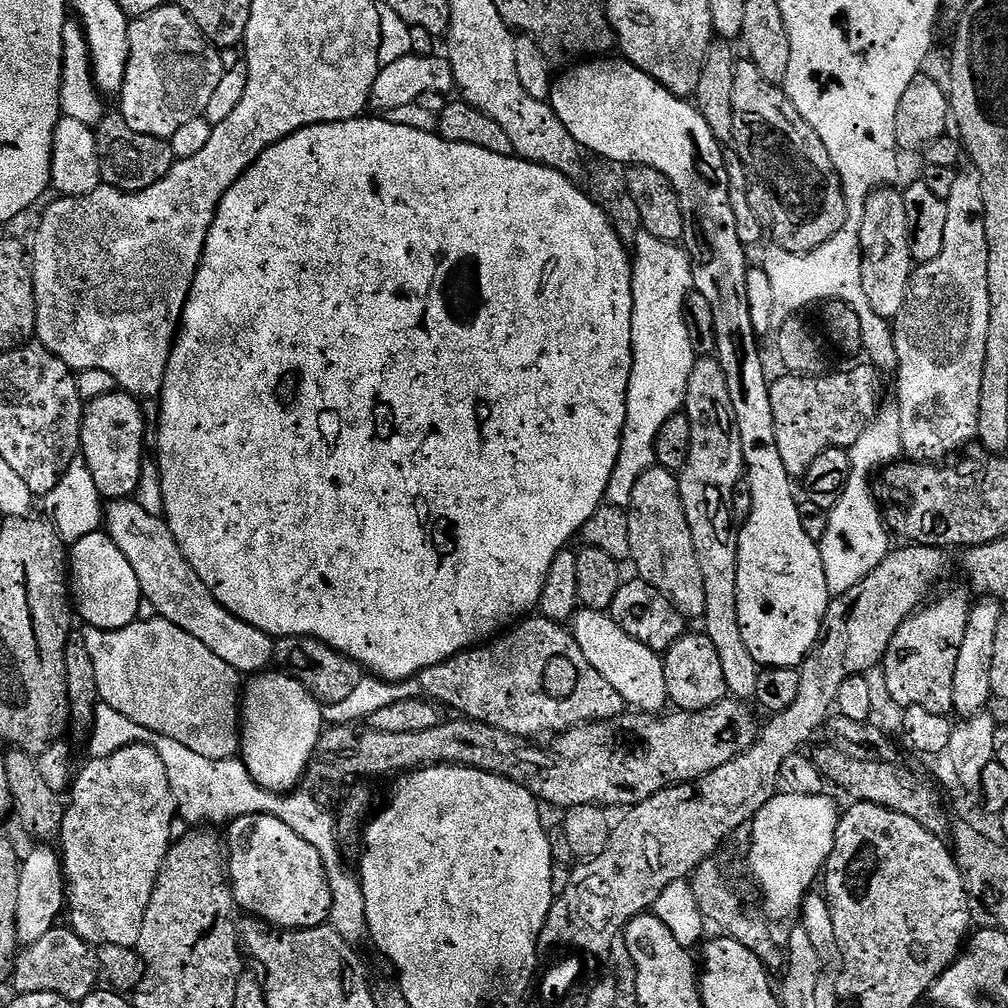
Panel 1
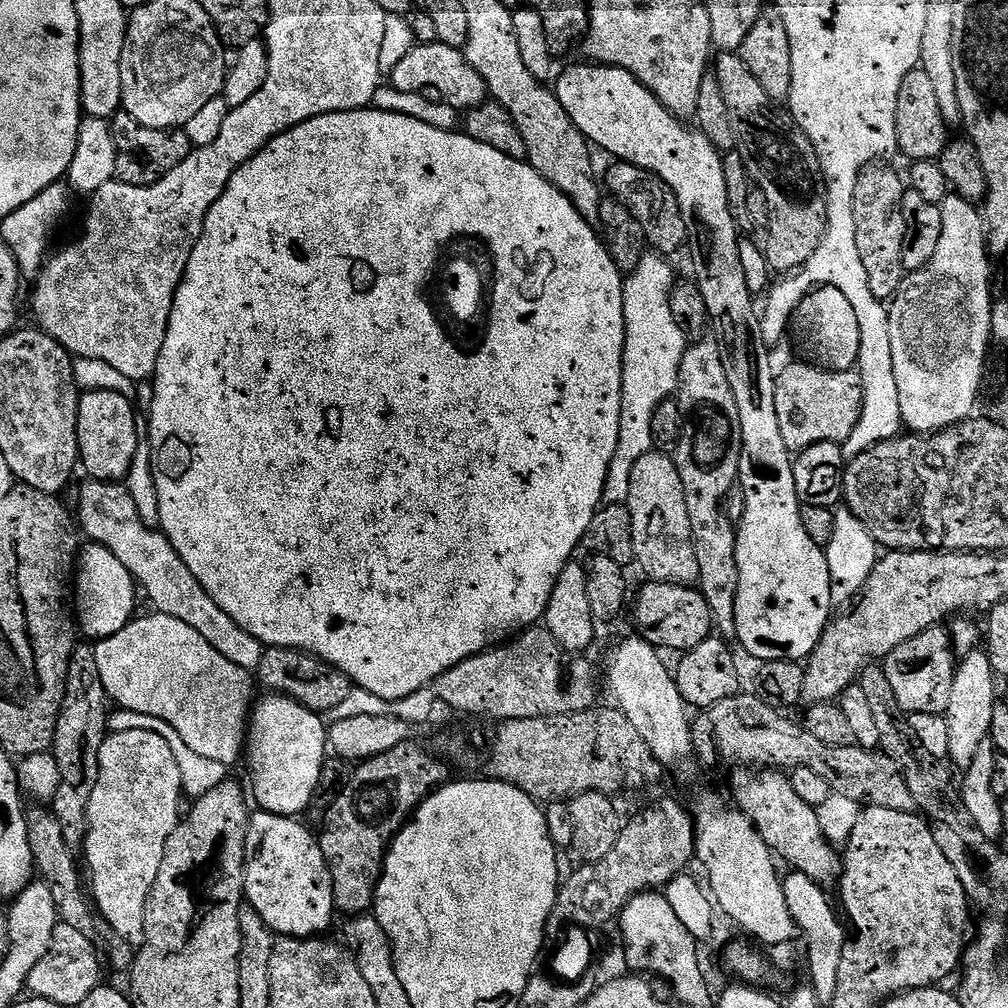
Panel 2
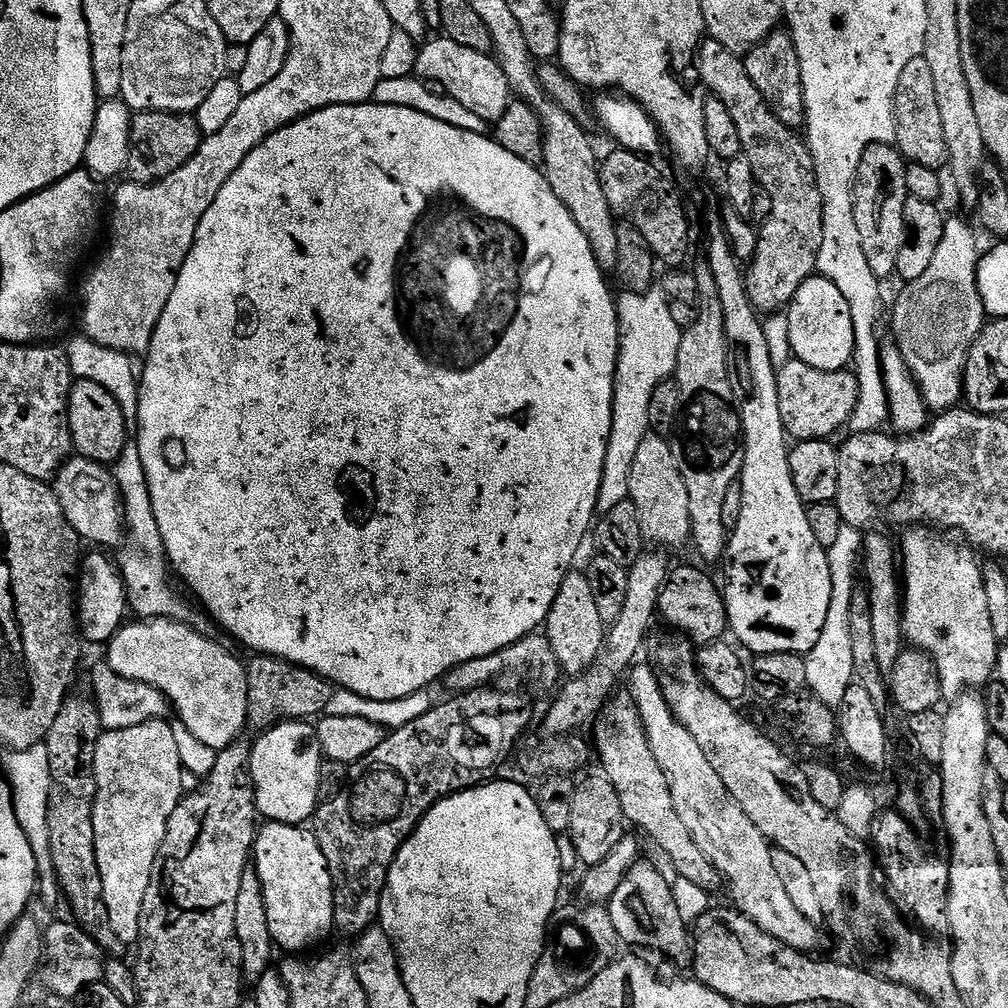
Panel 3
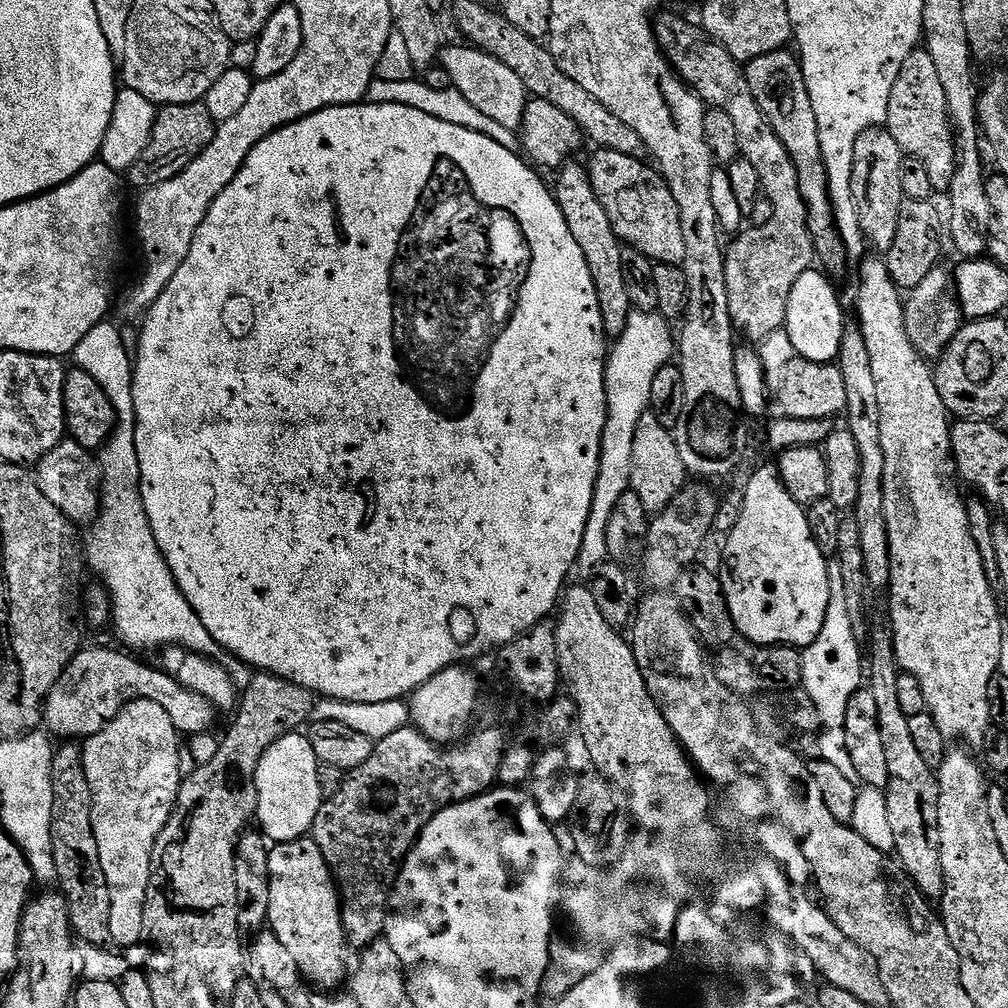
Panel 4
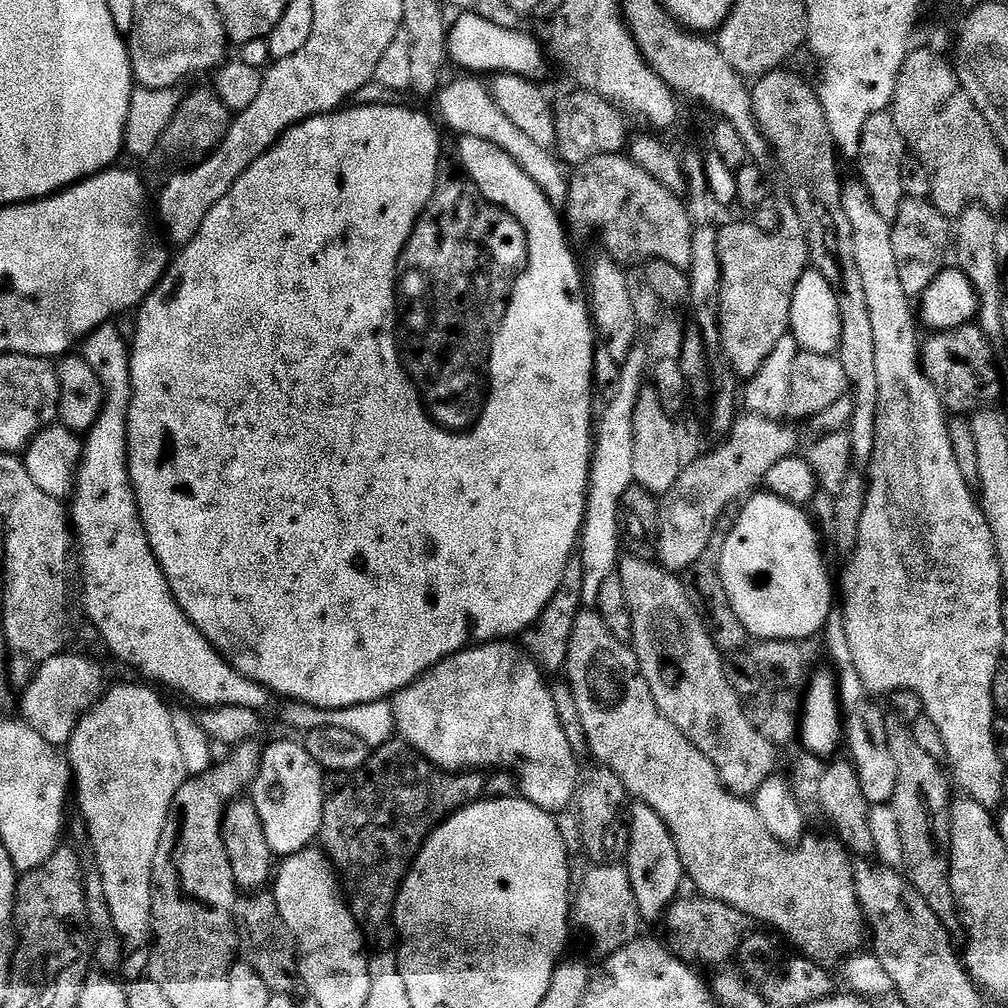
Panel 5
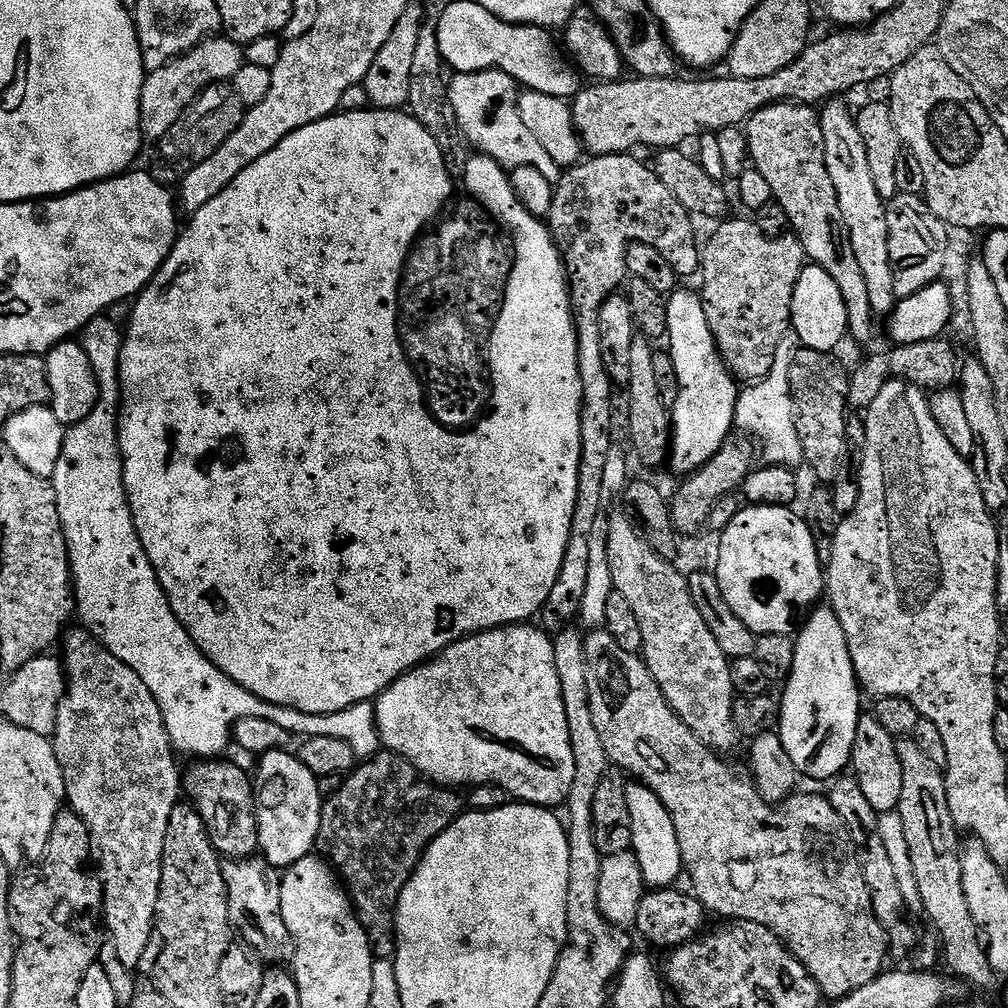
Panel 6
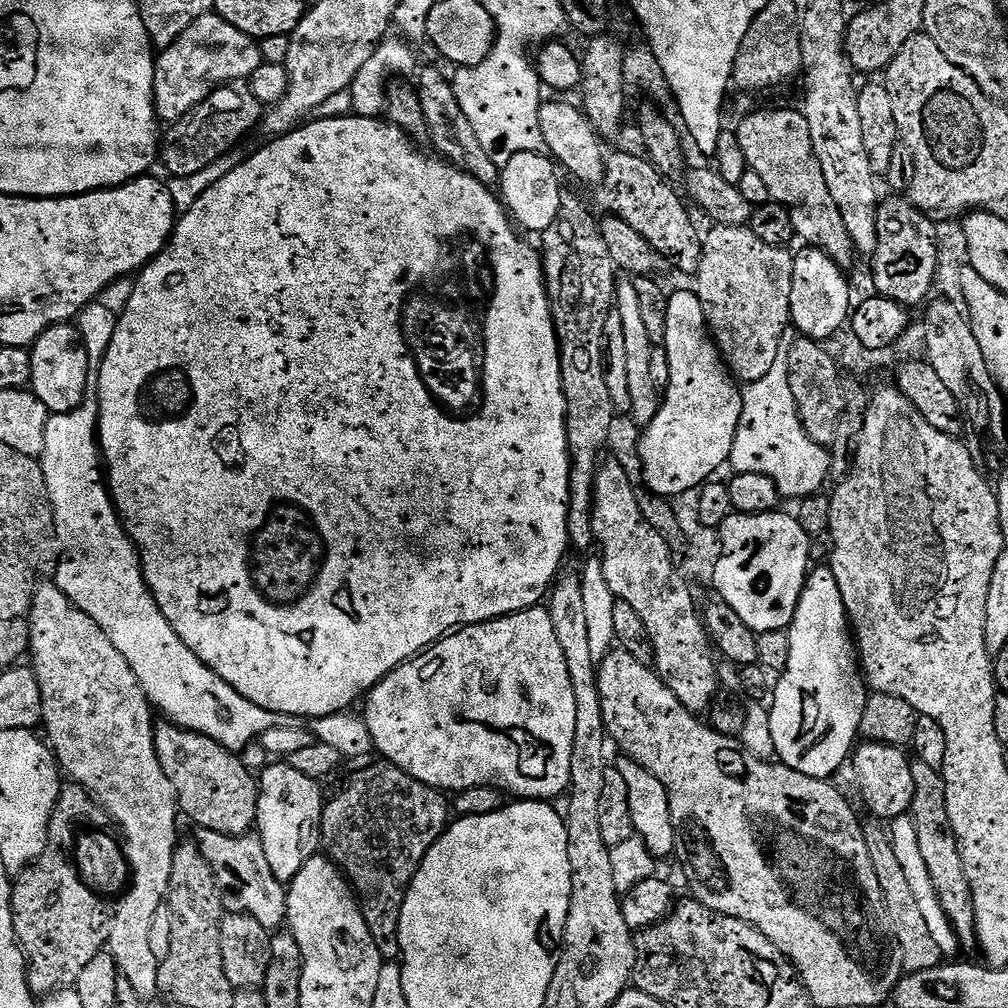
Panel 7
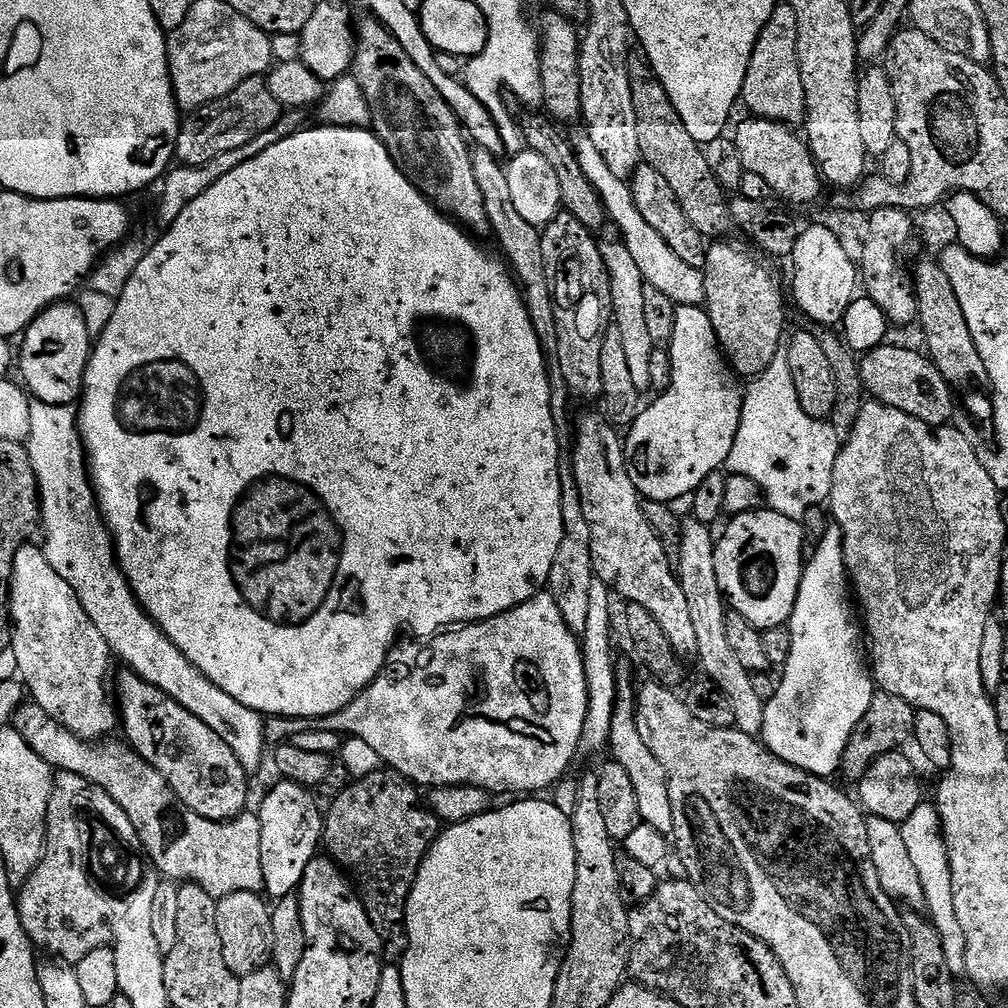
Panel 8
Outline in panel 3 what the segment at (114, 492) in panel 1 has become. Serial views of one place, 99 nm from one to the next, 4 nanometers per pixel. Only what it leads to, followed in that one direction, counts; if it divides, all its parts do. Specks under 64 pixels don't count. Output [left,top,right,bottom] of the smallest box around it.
[68,380,130,466]

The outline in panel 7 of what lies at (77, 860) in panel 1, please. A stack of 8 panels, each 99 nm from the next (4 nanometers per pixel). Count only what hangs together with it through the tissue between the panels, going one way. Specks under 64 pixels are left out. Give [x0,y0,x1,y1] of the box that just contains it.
[27,583,178,1002]

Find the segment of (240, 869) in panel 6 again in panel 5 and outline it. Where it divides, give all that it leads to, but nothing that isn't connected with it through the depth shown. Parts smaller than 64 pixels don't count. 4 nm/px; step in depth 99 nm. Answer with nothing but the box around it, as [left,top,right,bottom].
[238,891,305,998]

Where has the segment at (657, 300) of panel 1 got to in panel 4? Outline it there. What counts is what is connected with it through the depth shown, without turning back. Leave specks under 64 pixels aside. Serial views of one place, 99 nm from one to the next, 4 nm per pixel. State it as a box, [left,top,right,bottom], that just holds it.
[578,311,678,574]

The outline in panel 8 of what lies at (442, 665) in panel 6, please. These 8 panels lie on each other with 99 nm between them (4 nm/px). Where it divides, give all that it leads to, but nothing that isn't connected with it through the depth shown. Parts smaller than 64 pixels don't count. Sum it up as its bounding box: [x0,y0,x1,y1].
[315,590,590,794]

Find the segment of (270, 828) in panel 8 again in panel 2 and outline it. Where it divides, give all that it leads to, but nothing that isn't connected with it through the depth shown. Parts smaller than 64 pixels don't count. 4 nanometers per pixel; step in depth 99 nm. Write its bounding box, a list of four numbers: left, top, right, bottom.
[246,694,330,818]

